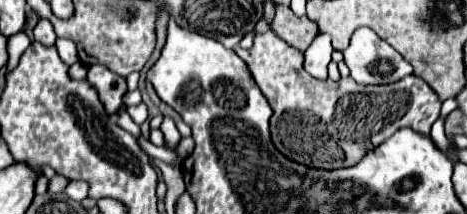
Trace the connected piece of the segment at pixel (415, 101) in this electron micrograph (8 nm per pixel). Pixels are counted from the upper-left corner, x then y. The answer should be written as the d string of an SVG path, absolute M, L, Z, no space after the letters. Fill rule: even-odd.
M272 32L258 34L250 50L234 50L248 64L274 110L270 118L274 146L290 160L310 168L332 170L354 166L368 150L382 144L400 128L414 128L420 134L428 134L440 112L442 102L438 94L414 74L384 86L362 86L352 78L340 78L338 82L316 80L302 68L302 54ZM324 132L336 148L324 148Z

